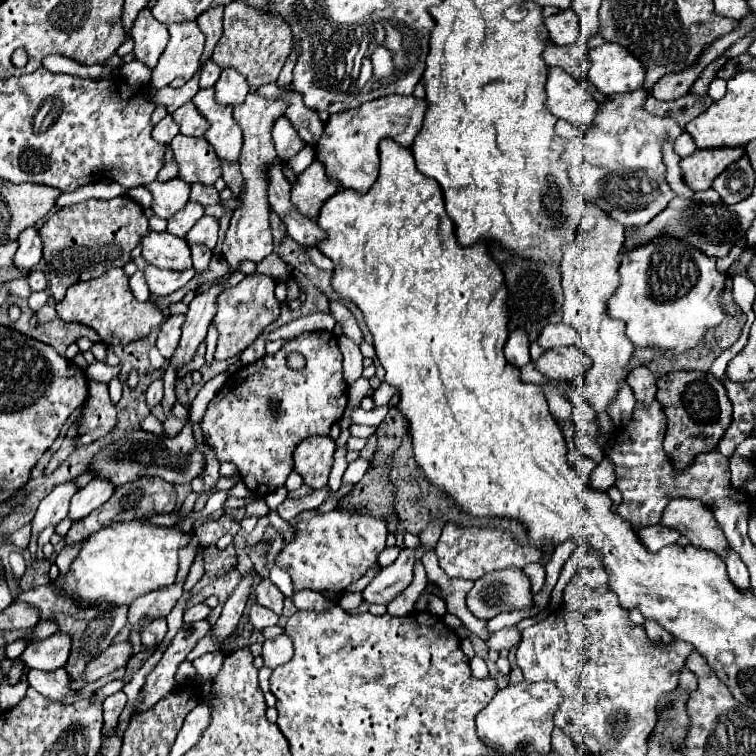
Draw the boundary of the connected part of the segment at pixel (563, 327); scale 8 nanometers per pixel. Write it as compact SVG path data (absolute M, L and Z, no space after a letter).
M549 324L543 328L539 336L539 346L543 350L557 348L557 346L577 346L577 344L579 344L577 332L567 324Z

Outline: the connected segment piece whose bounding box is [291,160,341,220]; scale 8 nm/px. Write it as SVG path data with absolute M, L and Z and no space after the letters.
M315 160L303 174L299 174L297 184L293 184L291 202L297 206L297 210L309 218L317 218L323 202L331 198L341 184L337 180L329 180L325 176L325 166Z

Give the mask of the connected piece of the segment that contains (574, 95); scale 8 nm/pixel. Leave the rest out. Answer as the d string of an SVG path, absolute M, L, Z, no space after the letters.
M549 68L547 82L547 108L557 118L563 118L571 124L593 126L597 114L597 102L577 84L573 76L563 72L561 68Z

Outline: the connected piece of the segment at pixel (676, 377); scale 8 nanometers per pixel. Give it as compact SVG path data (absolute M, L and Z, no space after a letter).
M669 372L667 376L657 380L657 388L657 400L663 404L669 420L663 446L675 468L683 470L699 452L709 452L717 448L719 440L731 424L733 406L723 384L711 372Z

